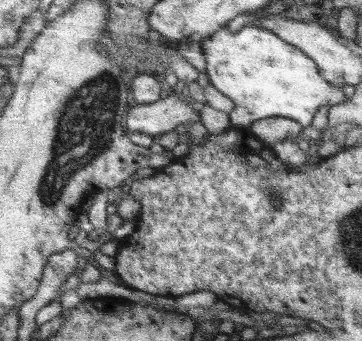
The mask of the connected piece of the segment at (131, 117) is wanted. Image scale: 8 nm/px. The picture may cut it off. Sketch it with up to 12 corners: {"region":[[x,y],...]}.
{"region":[[167,91],[134,104],[129,131],[157,135],[202,119],[197,107]]}

